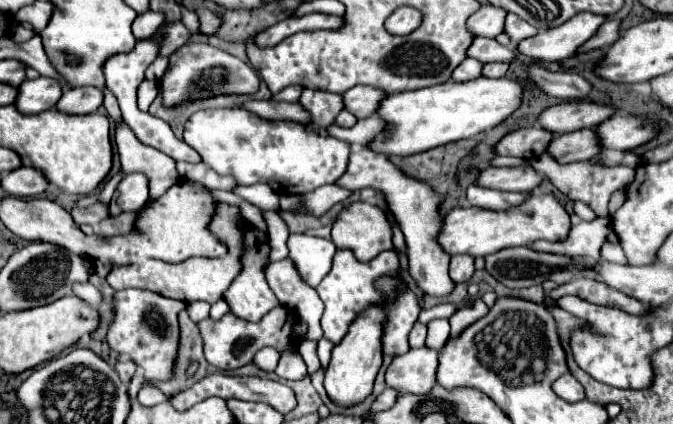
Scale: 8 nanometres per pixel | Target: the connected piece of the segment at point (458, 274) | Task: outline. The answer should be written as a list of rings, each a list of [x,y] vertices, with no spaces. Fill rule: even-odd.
[[[456,255],[450,259],[450,279],[454,283],[470,281],[474,275],[474,259],[468,255]]]

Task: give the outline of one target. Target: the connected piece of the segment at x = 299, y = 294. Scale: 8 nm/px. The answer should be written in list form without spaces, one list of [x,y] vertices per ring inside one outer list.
[[[282,259],[276,263],[270,263],[266,267],[266,281],[278,301],[290,309],[296,309],[298,317],[306,321],[308,331],[306,339],[320,341],[322,329],[320,329],[320,317],[324,311],[324,305],[316,293],[316,289],[304,285],[300,275],[296,273],[296,267],[292,261]]]

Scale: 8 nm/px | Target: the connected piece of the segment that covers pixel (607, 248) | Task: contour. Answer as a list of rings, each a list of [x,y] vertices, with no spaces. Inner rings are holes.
[[[604,241],[602,249],[600,249],[600,255],[606,259],[606,261],[614,261],[614,263],[626,263],[626,257],[624,257],[624,251],[622,247],[618,245],[618,241]]]

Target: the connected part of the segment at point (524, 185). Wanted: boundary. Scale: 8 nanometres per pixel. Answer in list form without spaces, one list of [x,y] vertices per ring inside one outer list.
[[[486,167],[476,183],[498,191],[530,191],[540,185],[542,177],[530,167]]]

